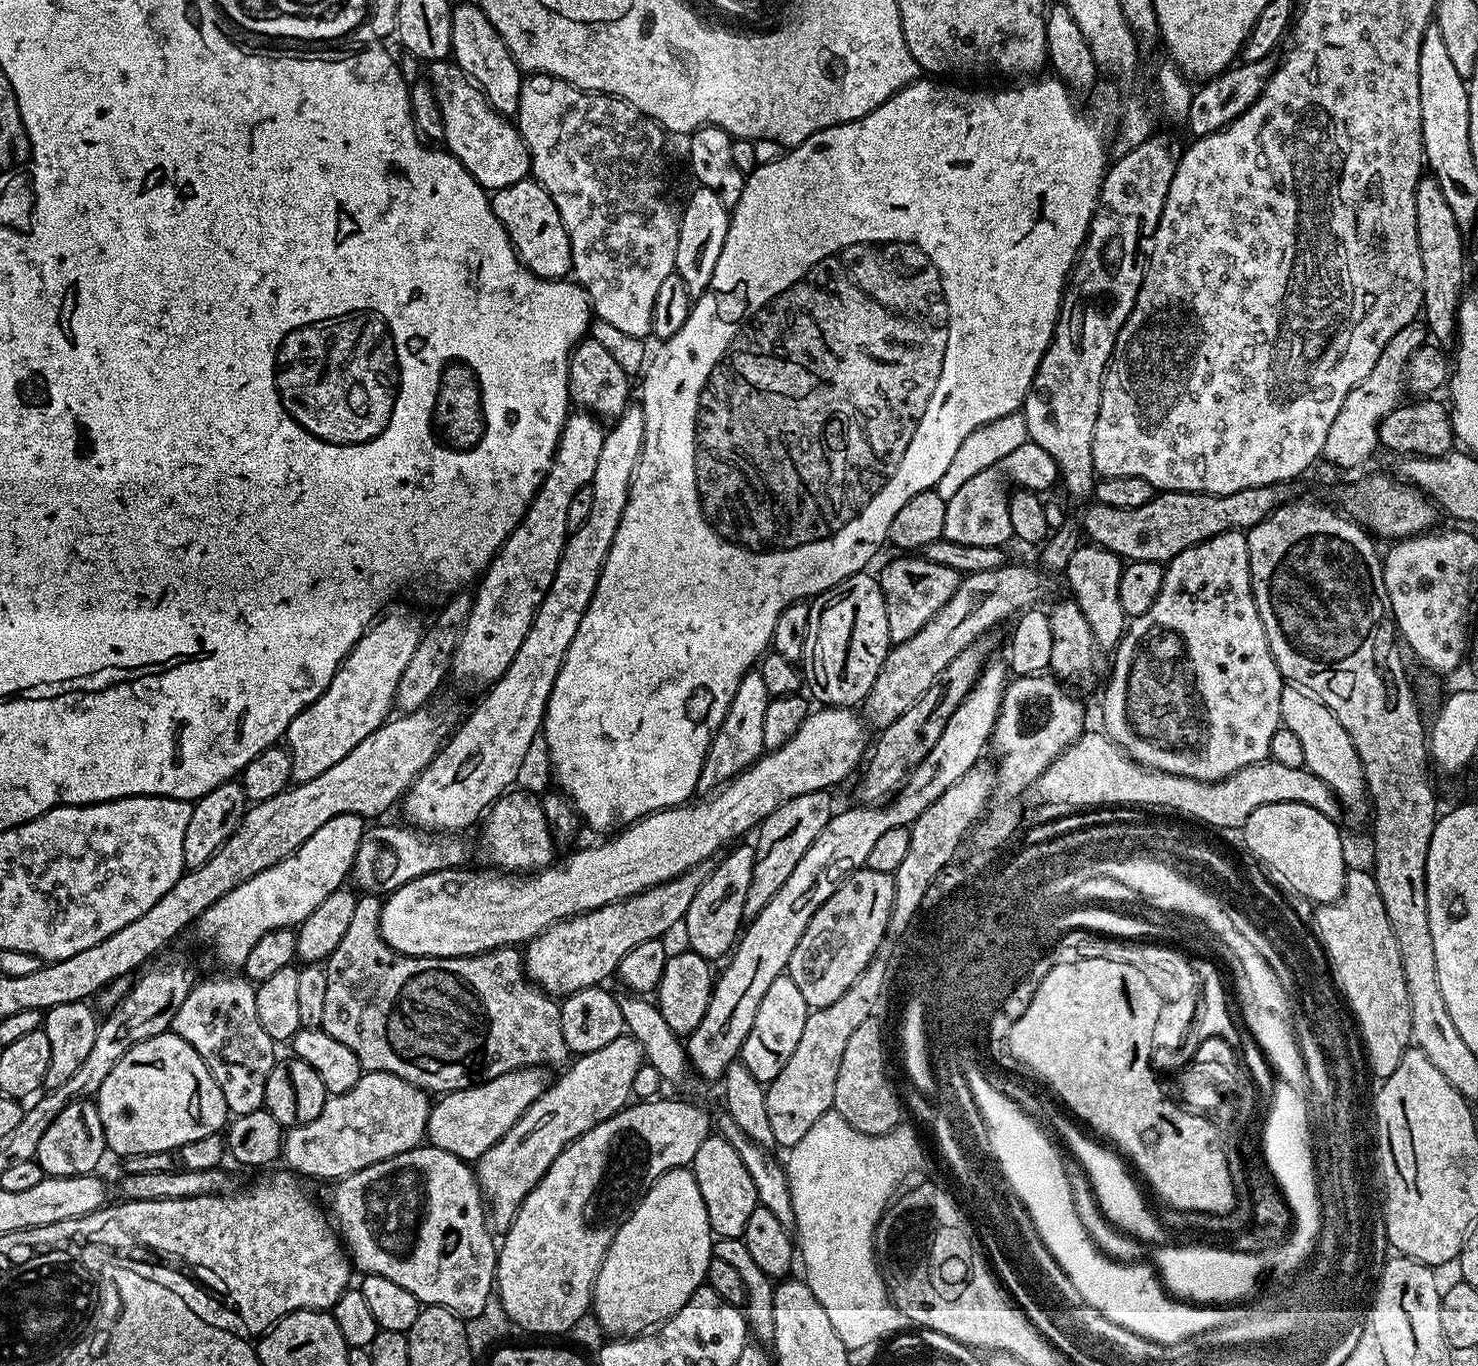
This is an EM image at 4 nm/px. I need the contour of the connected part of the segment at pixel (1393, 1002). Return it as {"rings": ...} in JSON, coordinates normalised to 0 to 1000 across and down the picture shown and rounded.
{"rings":[[[917,635],[911,639],[909,642],[909,651],[908,654],[903,660],[894,662],[890,665],[888,673],[886,671],[886,679],[894,694],[896,695],[896,701],[899,702],[899,711],[901,712],[901,720],[903,720],[905,726],[907,727],[913,742],[916,745],[916,749],[919,753],[919,758],[922,762],[922,766],[924,771],[924,779],[932,789],[936,789],[943,786],[946,783],[946,777],[949,777],[951,770],[956,764],[955,749],[954,748],[954,728],[951,728],[951,713],[949,713],[949,701],[946,698],[946,690],[943,687],[943,681],[940,681],[940,675],[938,672],[938,663],[935,663],[935,654],[932,654],[932,646],[928,638]]]}

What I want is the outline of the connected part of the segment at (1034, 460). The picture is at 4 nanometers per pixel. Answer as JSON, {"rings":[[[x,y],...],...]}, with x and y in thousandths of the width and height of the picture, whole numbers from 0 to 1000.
{"rings":[[[696,322],[691,327],[689,327],[689,329],[681,332],[681,335],[677,337],[675,342],[664,344],[664,347],[659,347],[656,353],[653,353],[648,358],[648,362],[645,362],[645,365],[641,366],[638,395],[651,397],[654,400],[675,401],[681,399],[681,395],[684,396],[685,391],[683,385],[683,361],[679,360],[679,348],[682,351],[685,351],[691,358],[706,362],[712,354],[713,355],[715,354],[717,347],[713,335],[710,335],[710,332],[705,329],[705,327]]]}

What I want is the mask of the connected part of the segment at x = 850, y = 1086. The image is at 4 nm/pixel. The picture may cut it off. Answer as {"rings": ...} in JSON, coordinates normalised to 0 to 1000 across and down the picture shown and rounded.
{"rings":[[[587,746],[575,757],[575,761],[572,762],[572,769],[570,772],[570,780],[567,780],[567,792],[564,792],[564,813],[572,818],[578,827],[583,830],[589,832],[596,832],[600,829],[604,829],[610,822],[609,820],[609,805],[606,803],[606,799],[604,797],[604,794],[601,791],[601,785],[598,783],[598,758],[595,756],[595,753],[592,750],[592,746]]]}

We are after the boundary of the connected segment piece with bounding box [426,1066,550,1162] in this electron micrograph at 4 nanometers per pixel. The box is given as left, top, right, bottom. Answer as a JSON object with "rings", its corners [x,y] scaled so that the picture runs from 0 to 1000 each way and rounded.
{"rings":[[[365,780],[351,782],[347,785],[340,786],[337,789],[332,789],[329,792],[321,794],[319,796],[300,800],[296,805],[298,806],[292,808],[290,816],[289,837],[296,842],[302,842],[304,845],[307,845],[311,849],[317,851],[324,849],[326,845],[329,845],[329,842],[332,842],[332,839],[334,839],[334,836],[339,835],[348,824],[350,818],[353,818],[353,816],[356,816],[356,813],[359,813],[361,807],[368,800],[368,797],[372,793],[372,788],[370,787],[371,788],[371,786]]]}

